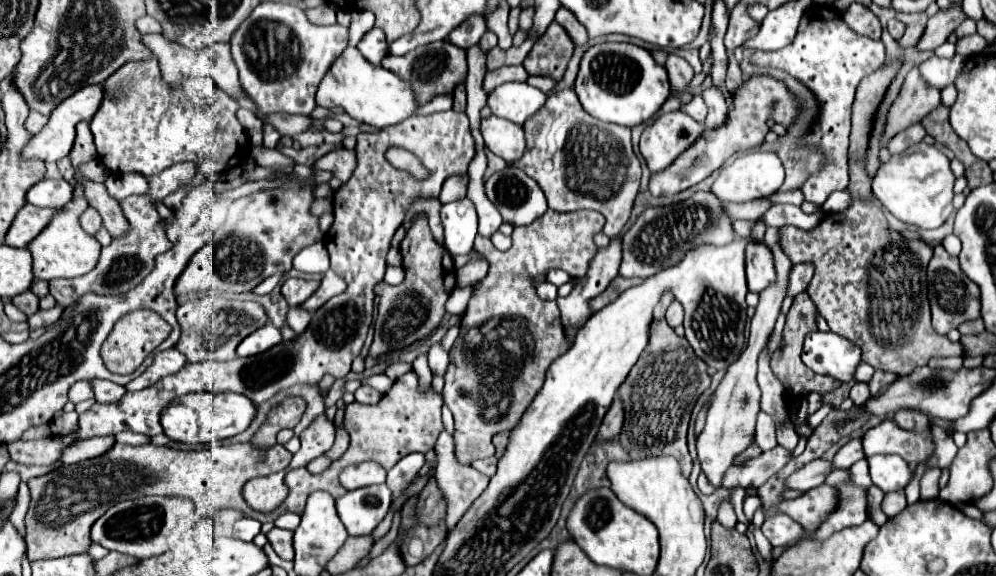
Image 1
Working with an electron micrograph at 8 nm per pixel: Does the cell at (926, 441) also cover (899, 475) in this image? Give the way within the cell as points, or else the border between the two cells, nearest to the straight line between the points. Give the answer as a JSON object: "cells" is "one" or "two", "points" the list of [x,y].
{"cells":"two","points":[[866,458],[878,454],[897,454],[899,455],[899,457],[902,457],[909,464]]}

